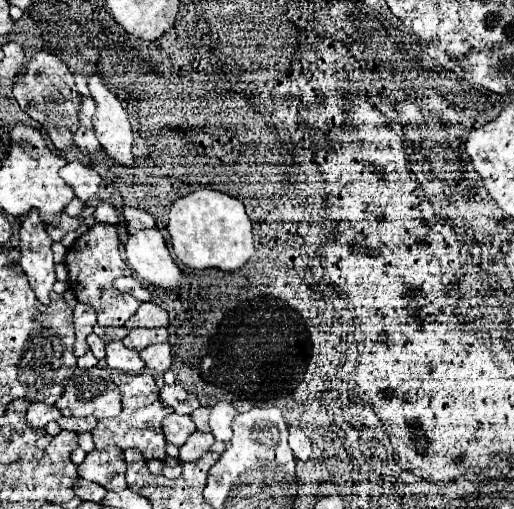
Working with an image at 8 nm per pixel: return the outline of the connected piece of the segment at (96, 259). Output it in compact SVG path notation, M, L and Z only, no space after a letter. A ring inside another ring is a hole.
M96 224L86 234L82 234L74 242L74 246L68 250L66 268L68 268L70 290L76 294L78 302L88 304L88 306L92 306L96 310L100 326L124 326L126 320L140 306L140 302L134 296L122 294L122 292L118 292L112 286L114 278L124 276L124 274L132 274L130 268L124 262L124 258L122 258L120 236L118 236L118 228L116 226Z

